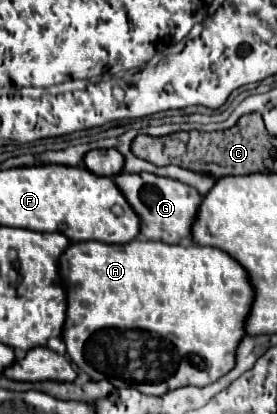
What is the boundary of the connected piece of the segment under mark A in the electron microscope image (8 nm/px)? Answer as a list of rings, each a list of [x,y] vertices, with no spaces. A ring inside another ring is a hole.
[[[133,240],[129,244],[105,244],[105,242],[75,242],[67,248],[67,252],[61,256],[59,262],[61,276],[67,284],[67,322],[63,326],[63,342],[67,344],[67,354],[71,356],[73,364],[91,376],[91,380],[109,380],[115,384],[115,388],[135,388],[143,394],[151,396],[163,396],[175,388],[181,386],[207,386],[217,382],[221,376],[231,372],[235,368],[237,358],[237,346],[241,338],[245,336],[245,322],[251,312],[253,300],[255,300],[255,288],[249,280],[247,270],[231,258],[227,252],[211,248],[211,246],[171,246],[165,242],[151,242],[151,240]]]

